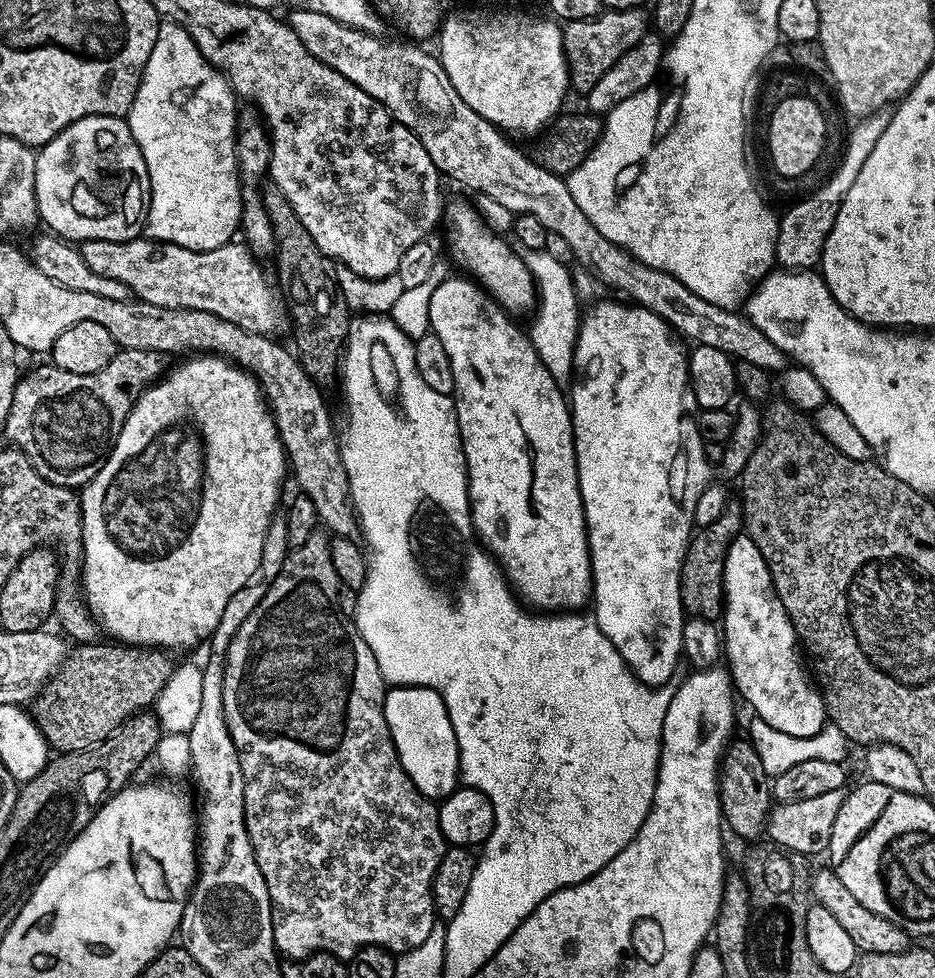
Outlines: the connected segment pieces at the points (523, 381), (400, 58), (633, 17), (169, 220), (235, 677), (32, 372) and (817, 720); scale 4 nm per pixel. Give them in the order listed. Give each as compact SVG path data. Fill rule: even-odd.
M457 274L450 275L447 280L437 286L437 289L434 290L434 294L431 295L429 304L429 329L431 335L436 336L442 342L442 346L446 346L446 354L450 358L450 370L454 374L454 386L456 387L454 393L454 407L456 410L456 421L460 427L460 445L464 447L464 465L468 468L468 500L472 503L472 527L476 529L476 534L480 543L483 544L498 561L513 593L515 593L529 609L539 610L544 614L564 614L569 610L583 609L580 607L582 607L587 600L589 603L590 597L592 596L592 559L590 558L590 550L588 549L588 527L584 521L584 507L582 506L582 494L580 493L578 470L576 469L576 443L572 440L572 414L569 401L566 399L565 393L554 382L554 378L550 378L550 370L546 370L546 366L542 366L542 362L534 350L531 339L526 335L525 329L523 332L523 330L516 325L519 323L517 323L509 313L505 312L475 280L465 278L463 275L460 276L457 276Z
M303 6L297 8L297 12L286 16L286 23L294 30L294 34L298 34L302 46L306 46L306 50L310 50L310 54L314 54L314 58L318 58L318 62L322 62L328 68L338 70L338 74L342 74L342 78L346 78L350 82L354 82L354 86L366 90L366 94L370 94L370 98L377 100L391 113L393 120L398 121L402 126L406 126L406 130L414 133L418 142L422 142L422 146L426 146L426 154L430 154L441 177L448 179L449 176L450 179L457 180L462 187L469 188L472 192L481 192L486 199L493 200L498 207L505 208L506 211L512 212L511 214L534 214L534 218L538 218L538 222L542 222L542 226L546 226L548 232L559 234L565 239L566 243L570 245L575 263L585 264L602 283L609 284L610 287L617 288L620 292L625 292L628 295L625 297L629 301L639 304L641 308L649 308L654 314L658 314L673 330L679 332L685 341L691 342L693 345L714 346L714 350L722 350L737 361L745 360L754 366L766 369L770 374L778 374L788 368L790 364L788 355L782 350L778 350L778 346L774 346L774 342L770 342L770 338L766 338L766 334L762 334L762 330L758 330L758 326L754 326L748 320L747 315L722 306L714 306L714 302L706 302L706 298L698 298L698 294L694 294L694 290L682 286L682 282L678 282L678 278L657 268L646 266L640 260L635 260L626 249L618 247L602 234L598 234L594 222L590 222L590 218L586 218L586 214L582 214L578 202L574 202L568 189L567 179L546 170L529 153L527 156L522 149L515 148L508 141L511 139L501 129L491 124L486 118L482 118L476 111L471 110L470 106L467 106L466 102L458 96L457 90L450 83L445 68L433 53L431 55L420 49L423 47L410 42L404 42L408 44L401 45L398 42L379 40L381 38L379 35L364 32L360 28L352 28L349 24L338 22L326 14L318 14Z
M639 7L614 8L601 11L600 15L589 20L569 20L563 25L564 57L568 63L568 78L573 89L580 94L594 90L598 78L630 50L630 46L638 46L638 42L649 31L650 20L640 13Z
M171 22L161 23L158 30L158 38L154 42L154 50L150 50L150 58L146 62L146 70L142 74L142 82L138 86L138 94L132 103L126 117L130 130L134 134L134 142L142 150L142 158L146 162L146 170L150 178L150 194L152 199L148 201L148 215L146 217L146 232L151 239L160 244L177 244L183 248L202 250L214 250L218 246L229 243L232 236L237 235L240 228L240 215L244 212L244 198L240 182L240 171L236 165L236 118L238 115L237 97L228 85L228 79L217 70L207 58L200 53L194 38L180 24Z
M317 530L314 534L310 534L310 538L306 538L306 542L302 542L302 546L289 551L282 570L278 570L278 578L274 578L274 582L266 590L262 602L258 602L258 606L254 606L254 614L250 614L250 618L246 618L246 622L242 622L238 634L234 634L234 638L230 642L228 653L224 655L222 706L226 716L226 726L230 730L230 738L234 738L234 746L238 750L238 762L242 762L242 778L246 782L246 794L244 795L246 798L246 830L250 834L250 842L254 846L254 858L258 862L258 870L262 870L262 878L266 878L266 890L270 890L272 929L274 930L276 951L281 957L288 956L284 958L289 961L304 960L307 956L313 956L318 951L329 952L331 956L350 958L356 953L357 948L365 948L366 946L378 946L379 948L387 948L393 954L403 954L422 945L422 942L429 937L431 928L438 922L438 917L432 907L432 879L438 870L438 862L444 857L446 847L446 841L440 829L440 814L437 805L427 796L421 794L414 786L414 782L410 782L410 778L392 745L390 730L386 726L386 718L384 717L384 693L386 691L384 675L378 670L378 662L374 658L370 646L366 646L366 642L361 638L357 625L346 614L342 614L342 610L338 606L338 588L341 583L334 570L334 562L330 562L331 545L331 539L323 531Z
M120 348L116 356L102 370L94 374L70 374L45 362L41 368L32 368L16 382L16 393L10 406L10 414L2 421L8 435L7 443L20 449L30 458L34 470L54 486L83 489L102 470L108 453L116 444L118 434L126 422L128 412L145 388L161 379L164 364L161 353L150 350Z
M746 534L730 542L724 559L722 652L725 657L728 655L726 668L735 691L744 695L759 719L774 726L774 730L782 730L782 734L794 734L794 738L822 731L828 720L824 697L810 679L790 614L786 614L786 606L782 606L772 585L770 570L758 546Z

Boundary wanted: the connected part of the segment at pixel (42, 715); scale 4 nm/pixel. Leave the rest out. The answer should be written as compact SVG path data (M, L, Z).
M116 642L107 643L80 644L73 652L71 649L64 663L52 673L47 684L36 695L30 708L30 715L45 736L49 749L63 754L86 752L90 748L95 748L121 724L125 724L131 716L135 716L141 710L151 709L156 699L160 697L160 691L171 678L174 661L168 657L171 655L167 651L153 650L147 646L121 646Z

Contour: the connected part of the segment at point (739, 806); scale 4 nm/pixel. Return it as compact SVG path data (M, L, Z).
M738 738L728 746L724 759L721 760L721 817L725 827L727 829L729 827L736 835L748 840L746 842L755 841L765 833L767 817L774 802L771 781L751 741Z

